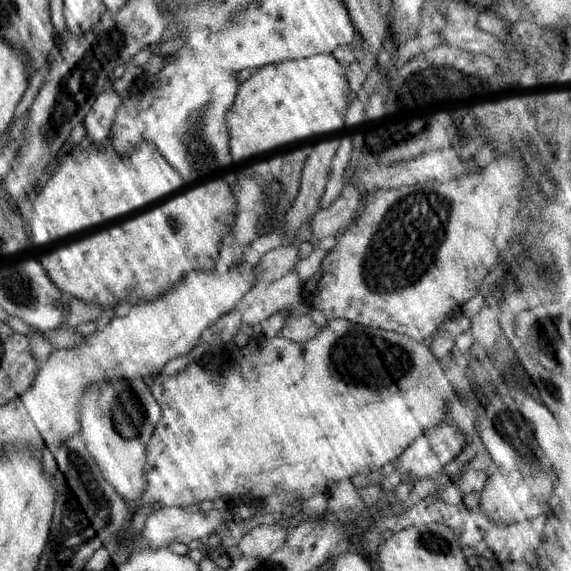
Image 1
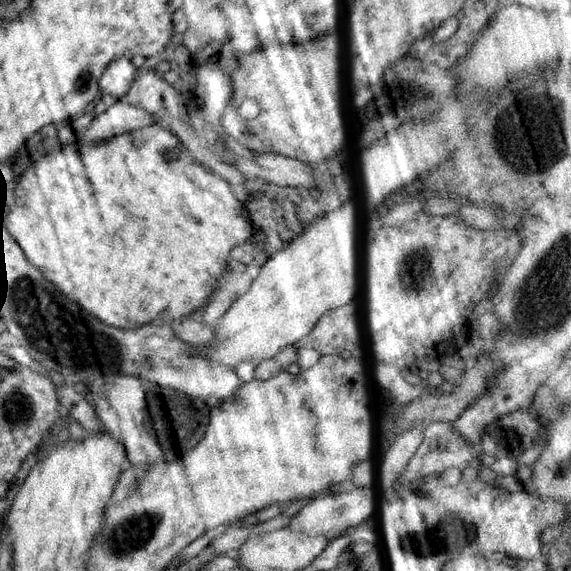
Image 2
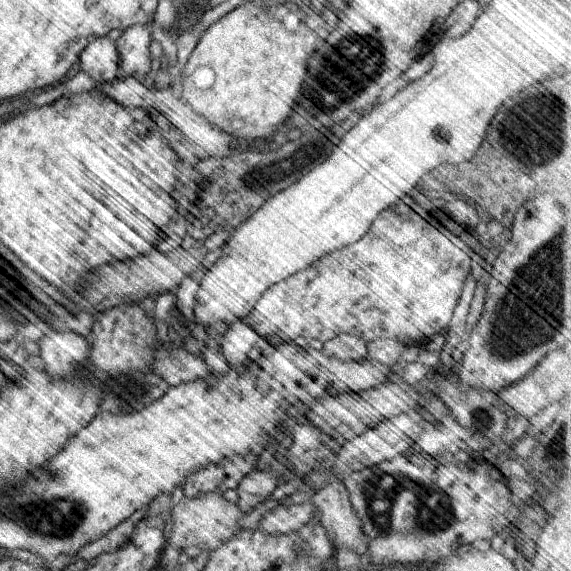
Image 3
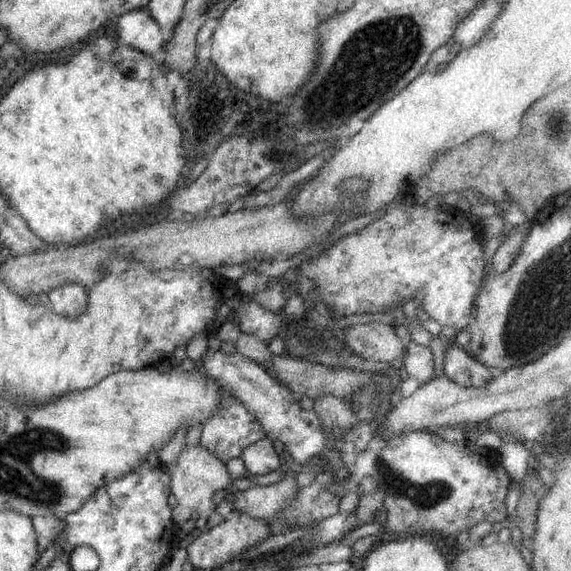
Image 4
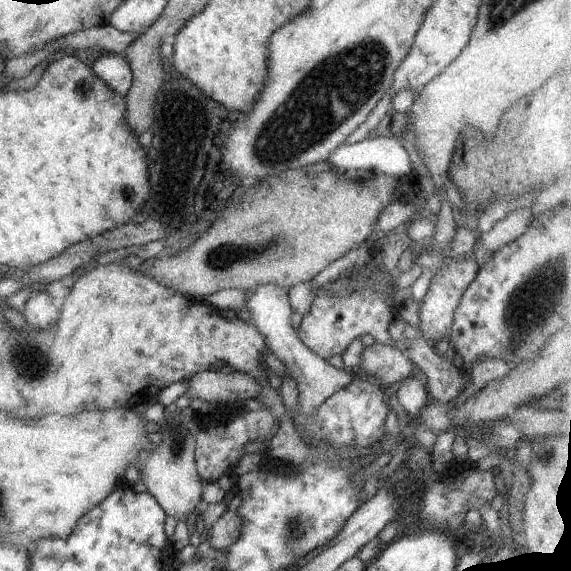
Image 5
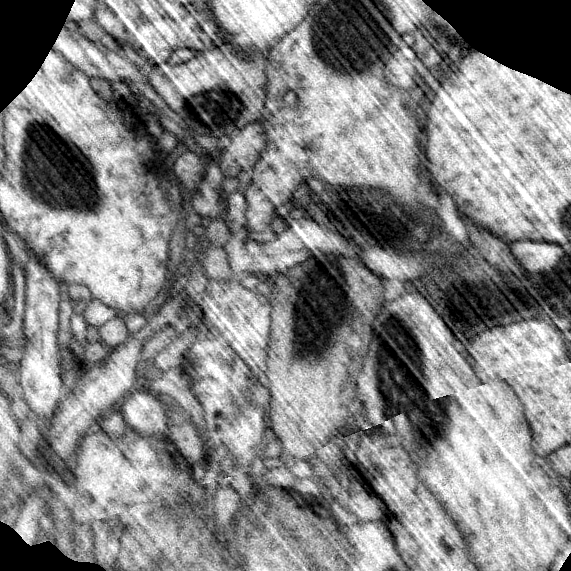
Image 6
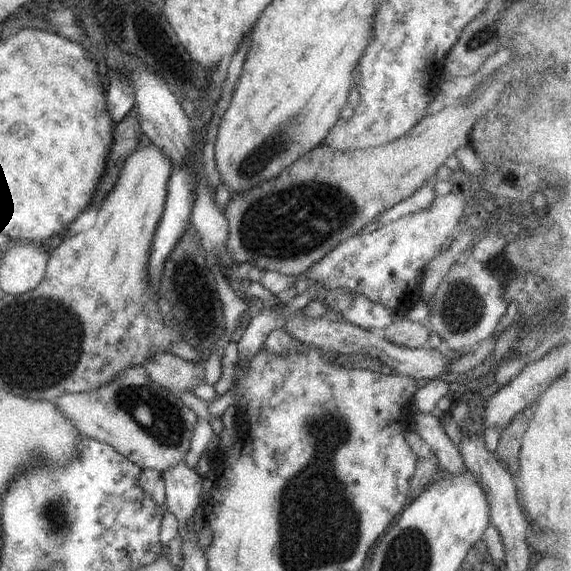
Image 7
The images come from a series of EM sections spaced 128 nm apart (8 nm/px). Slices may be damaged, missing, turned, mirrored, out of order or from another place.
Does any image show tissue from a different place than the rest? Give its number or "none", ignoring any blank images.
none

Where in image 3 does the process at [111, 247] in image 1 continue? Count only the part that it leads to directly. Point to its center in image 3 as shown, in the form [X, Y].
[73, 185]

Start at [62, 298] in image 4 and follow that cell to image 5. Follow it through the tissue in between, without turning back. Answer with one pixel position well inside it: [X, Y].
[42, 312]

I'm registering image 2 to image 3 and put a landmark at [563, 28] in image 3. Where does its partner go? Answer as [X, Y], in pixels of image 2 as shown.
[556, 33]

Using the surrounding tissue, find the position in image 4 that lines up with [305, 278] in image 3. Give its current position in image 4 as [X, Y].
[324, 258]

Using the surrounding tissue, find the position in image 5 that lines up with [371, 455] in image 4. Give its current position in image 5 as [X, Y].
[362, 472]

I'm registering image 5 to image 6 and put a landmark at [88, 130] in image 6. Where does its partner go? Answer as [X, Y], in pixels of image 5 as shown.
[255, 530]

